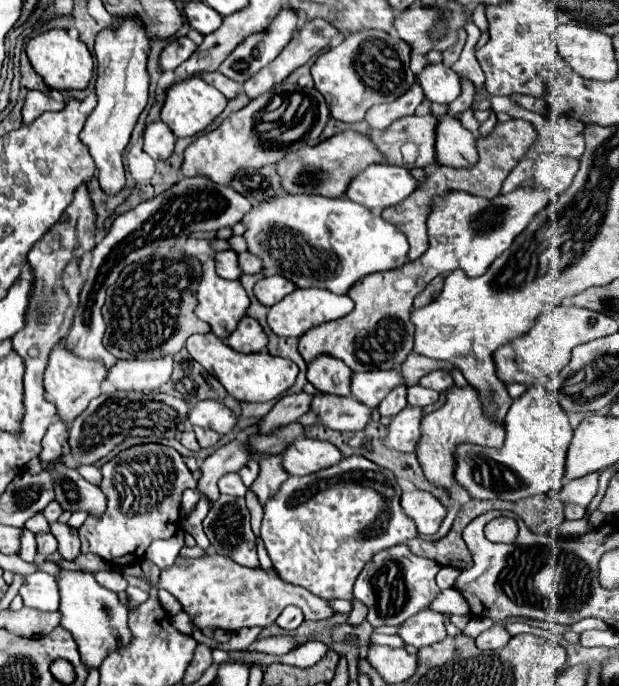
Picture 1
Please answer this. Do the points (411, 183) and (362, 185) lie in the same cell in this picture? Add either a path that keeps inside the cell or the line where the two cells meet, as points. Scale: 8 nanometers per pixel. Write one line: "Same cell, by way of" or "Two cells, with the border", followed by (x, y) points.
Same cell, by way of (375, 177)

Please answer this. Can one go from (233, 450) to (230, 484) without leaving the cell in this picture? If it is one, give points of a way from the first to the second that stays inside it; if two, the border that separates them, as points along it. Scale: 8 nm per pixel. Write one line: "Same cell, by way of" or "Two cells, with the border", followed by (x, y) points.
Two cells, with the border (221, 494), (221, 491), (218, 487), (219, 480), (228, 473), (238, 472)

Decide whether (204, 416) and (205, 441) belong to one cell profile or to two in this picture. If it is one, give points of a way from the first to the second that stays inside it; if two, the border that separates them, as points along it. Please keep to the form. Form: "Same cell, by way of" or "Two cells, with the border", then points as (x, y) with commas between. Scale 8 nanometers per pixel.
Two cells, with the border (193, 426), (203, 427), (204, 429), (216, 431), (216, 433), (220, 434), (221, 436)

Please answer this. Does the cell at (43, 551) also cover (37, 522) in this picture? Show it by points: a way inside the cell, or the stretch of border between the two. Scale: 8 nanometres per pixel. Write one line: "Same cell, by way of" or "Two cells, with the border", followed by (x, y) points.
Two cells, with the border (35, 536), (40, 533), (51, 532)

